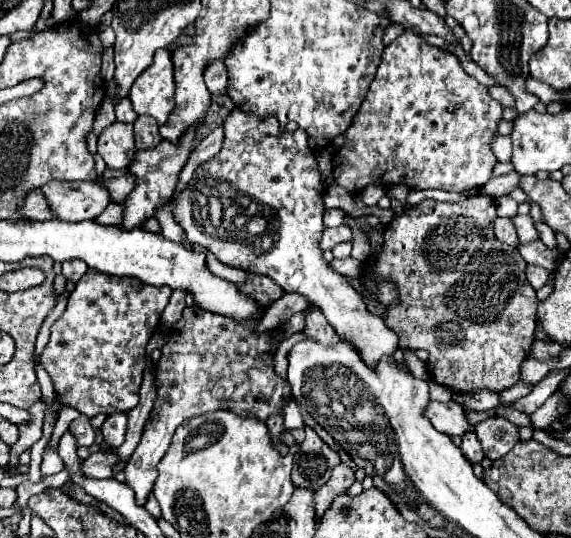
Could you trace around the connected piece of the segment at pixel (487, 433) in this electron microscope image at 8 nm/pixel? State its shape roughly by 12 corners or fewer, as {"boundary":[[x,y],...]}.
{"boundary":[[505,417],[475,425],[483,453],[491,461],[519,441],[517,425]]}

